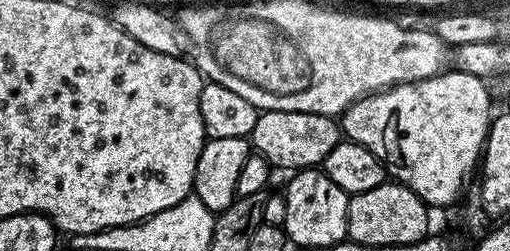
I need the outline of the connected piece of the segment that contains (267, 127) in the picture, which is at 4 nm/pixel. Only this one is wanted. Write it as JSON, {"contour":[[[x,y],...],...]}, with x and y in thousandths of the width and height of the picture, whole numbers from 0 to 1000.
{"contour":[[[537,438],[512,446],[506,486],[498,486],[490,574],[500,618],[522,629],[522,645],[531,653],[535,673],[594,677],[633,657],[639,614],[647,614],[647,598],[655,598],[655,582],[667,570],[669,554],[669,498],[653,466],[606,446]]]}

